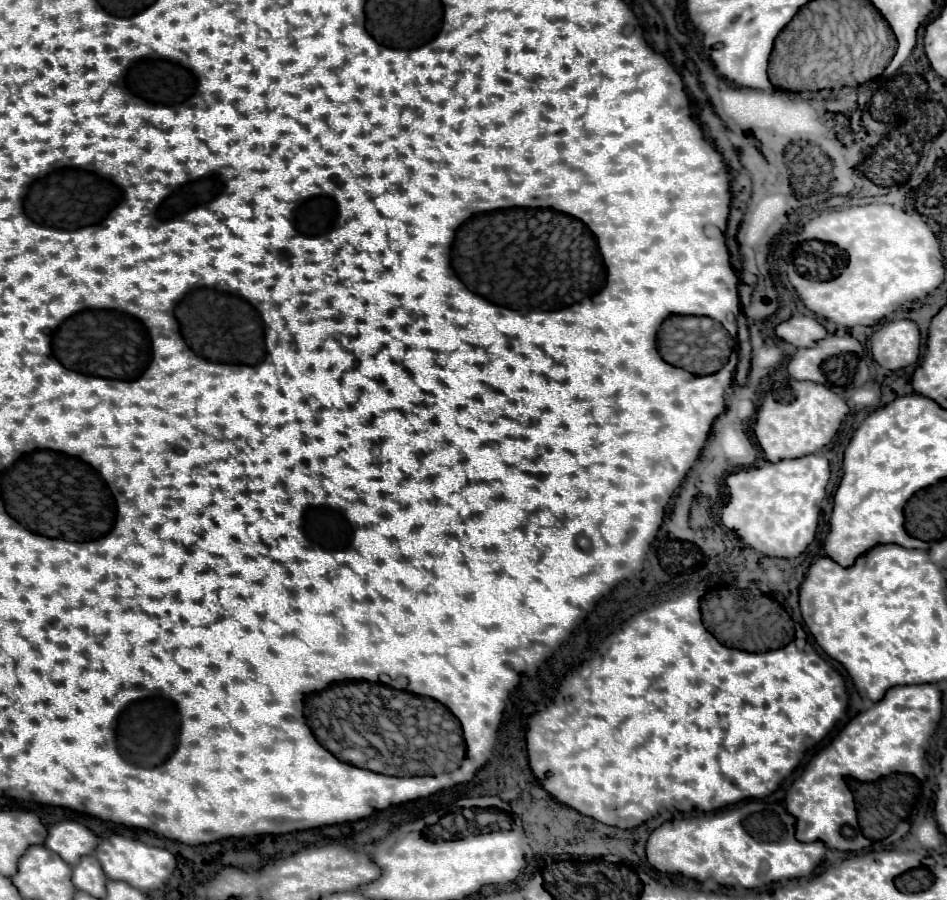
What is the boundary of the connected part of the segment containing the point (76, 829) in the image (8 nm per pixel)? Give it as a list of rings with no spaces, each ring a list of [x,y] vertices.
[[[64,821],[48,829],[48,839],[44,845],[54,853],[58,853],[66,863],[74,865],[78,863],[78,859],[94,853],[98,837],[82,823]]]

